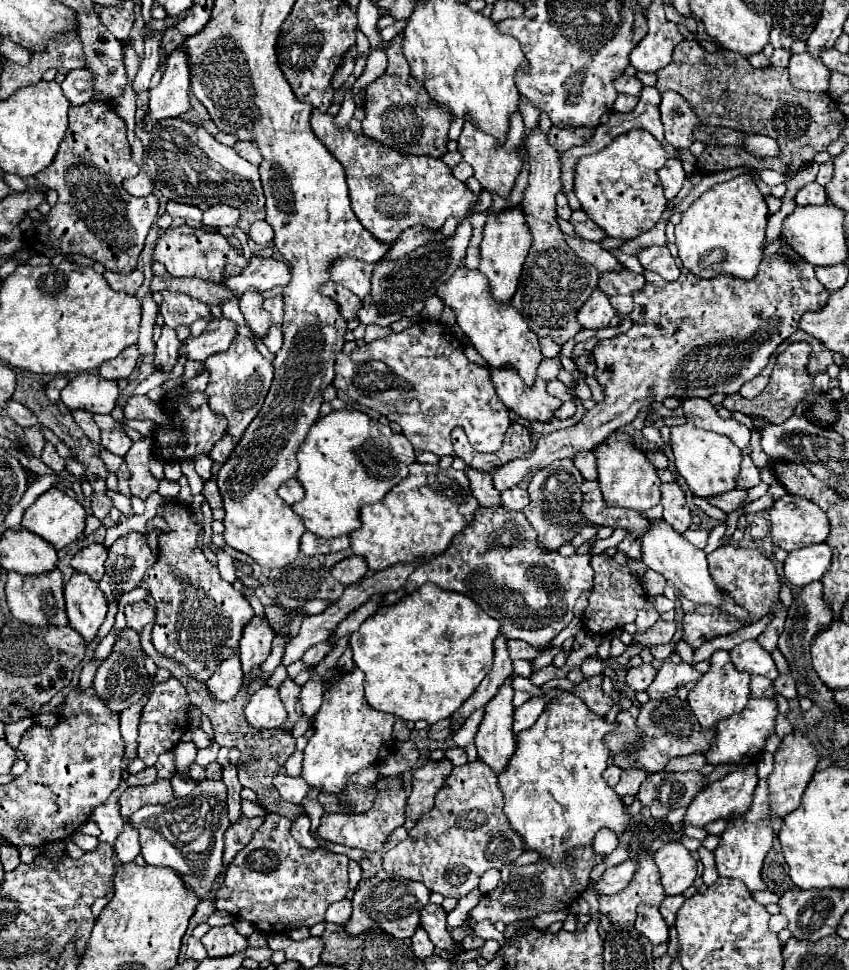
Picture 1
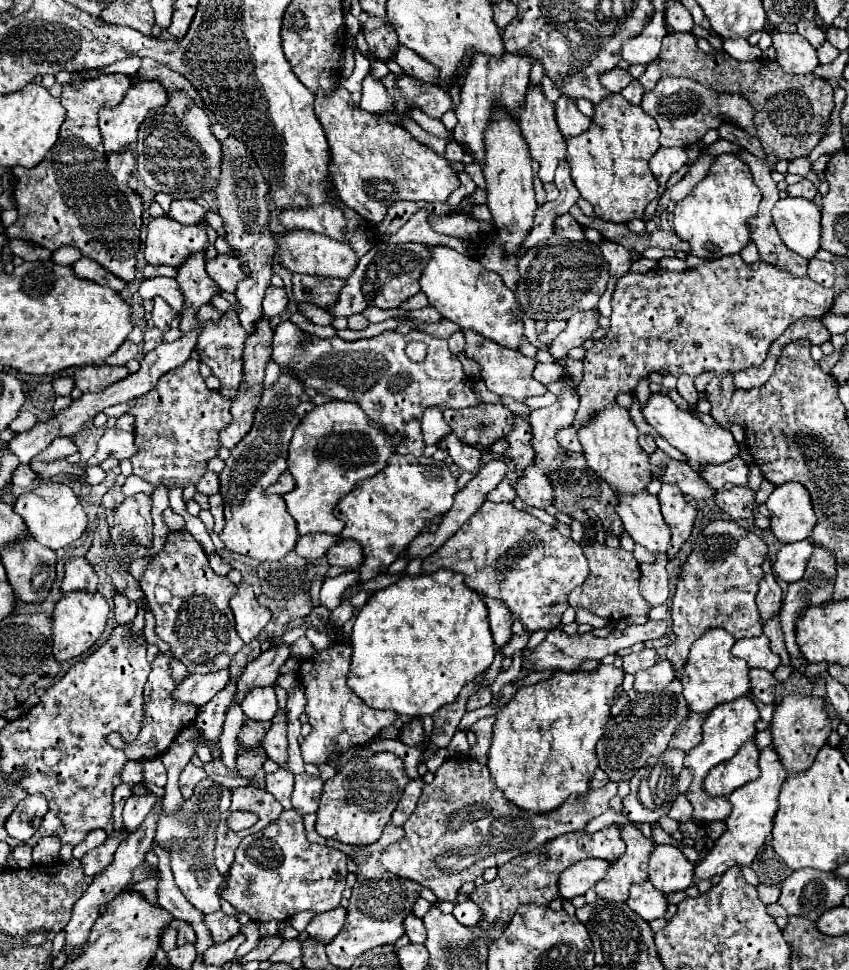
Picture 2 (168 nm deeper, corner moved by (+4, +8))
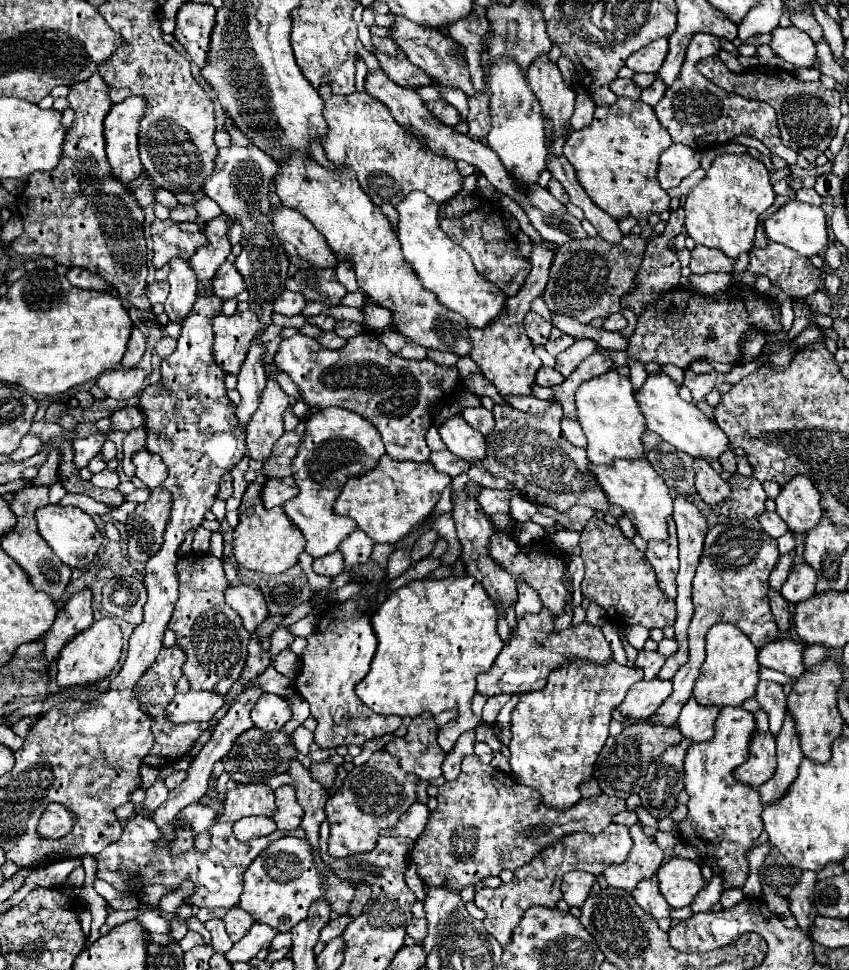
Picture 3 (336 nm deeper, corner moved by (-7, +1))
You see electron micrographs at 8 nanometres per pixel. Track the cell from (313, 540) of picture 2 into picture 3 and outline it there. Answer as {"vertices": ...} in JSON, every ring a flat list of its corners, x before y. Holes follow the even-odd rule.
{"vertices":[[334,551,330,555,324,555,322,559,314,559,314,571,318,575,324,575,324,577,330,577,334,579,336,575,340,575,344,571,344,561,342,561,342,555,340,551]]}

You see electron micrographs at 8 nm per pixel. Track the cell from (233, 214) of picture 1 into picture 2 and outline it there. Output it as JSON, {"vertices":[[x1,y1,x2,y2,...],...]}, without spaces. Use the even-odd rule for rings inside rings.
{"vertices":[[177,200,171,204,171,210,169,210,169,218,177,220,179,224,199,224,201,220,207,218,207,208,199,206,197,202,193,200]]}

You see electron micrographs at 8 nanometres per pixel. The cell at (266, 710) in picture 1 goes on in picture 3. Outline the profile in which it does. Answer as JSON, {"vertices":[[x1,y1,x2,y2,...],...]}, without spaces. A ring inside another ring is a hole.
{"vertices":[[262,693,252,709,252,721,262,731,280,731,290,717,292,711,286,699,270,693]]}

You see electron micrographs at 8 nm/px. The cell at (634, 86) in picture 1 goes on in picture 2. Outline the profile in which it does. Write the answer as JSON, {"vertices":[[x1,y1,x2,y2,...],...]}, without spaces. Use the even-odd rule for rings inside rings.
{"vertices":[[613,68,611,72,605,72,601,76,601,84,607,86,607,90,611,90,611,92,621,92,631,80,633,80,631,74,621,68]]}

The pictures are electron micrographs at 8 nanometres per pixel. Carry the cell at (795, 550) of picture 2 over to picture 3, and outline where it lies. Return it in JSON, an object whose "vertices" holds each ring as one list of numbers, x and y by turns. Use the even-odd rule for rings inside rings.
{"vertices":[[798,563,792,567,780,593,788,603,798,603,816,593,816,571,808,563]]}

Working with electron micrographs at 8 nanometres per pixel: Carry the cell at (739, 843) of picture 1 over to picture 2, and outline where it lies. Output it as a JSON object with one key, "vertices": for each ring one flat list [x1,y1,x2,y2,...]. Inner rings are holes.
{"vertices":[[771,746,761,750,759,768,761,768,761,776,757,780,745,784,743,788,735,790,727,798,731,802,731,806,733,806,731,814,725,820,727,830,715,840,715,844,709,850,707,858,701,860,701,864,695,868,695,880,693,880,695,884,699,880,709,880,713,876,719,876,725,870,729,870,731,866,739,866,739,868,751,866,751,862,757,856,759,848,763,846,765,838,771,834,775,812,777,812,777,796,779,796,781,784,787,778,787,772,783,772,783,766,779,764,779,758,775,756,775,750]]}

